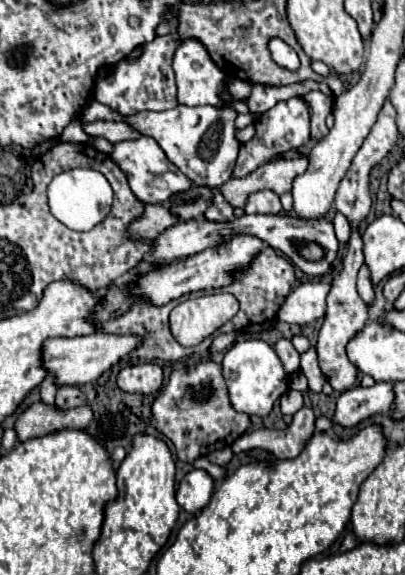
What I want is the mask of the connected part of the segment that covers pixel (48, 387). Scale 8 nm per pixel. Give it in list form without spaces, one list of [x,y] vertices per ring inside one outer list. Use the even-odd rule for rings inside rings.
[[[49,374],[43,384],[39,386],[41,390],[41,400],[45,400],[45,404],[53,404],[53,394],[57,392],[57,382],[55,382],[55,374]]]

